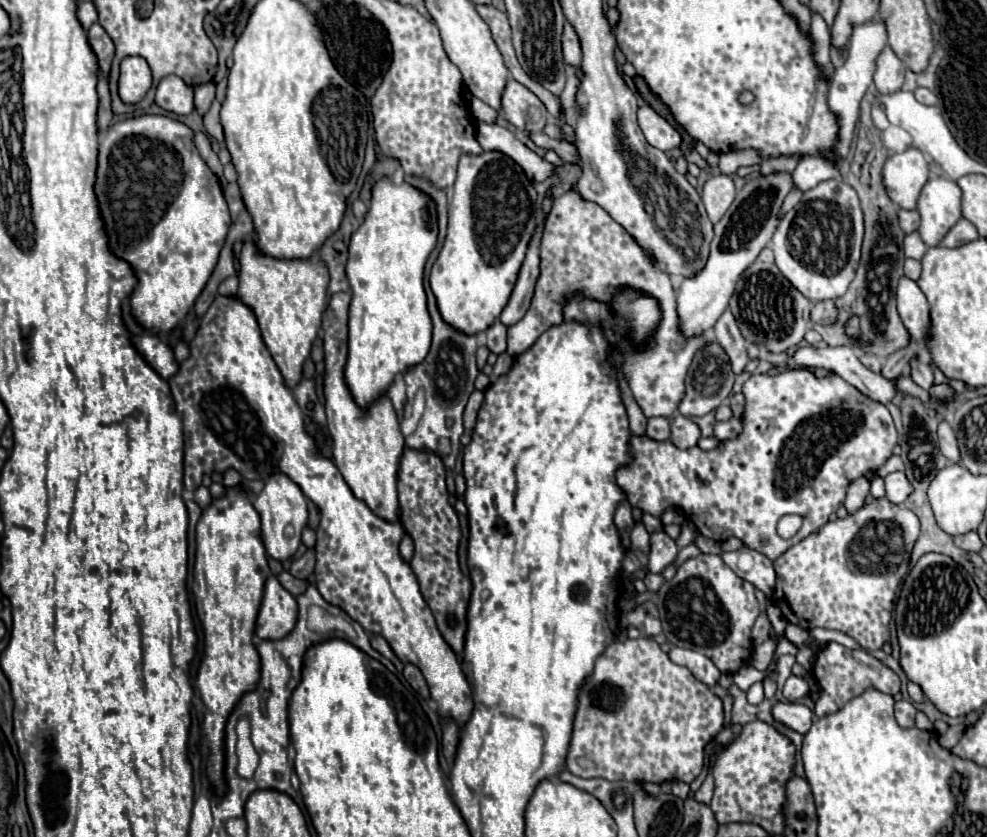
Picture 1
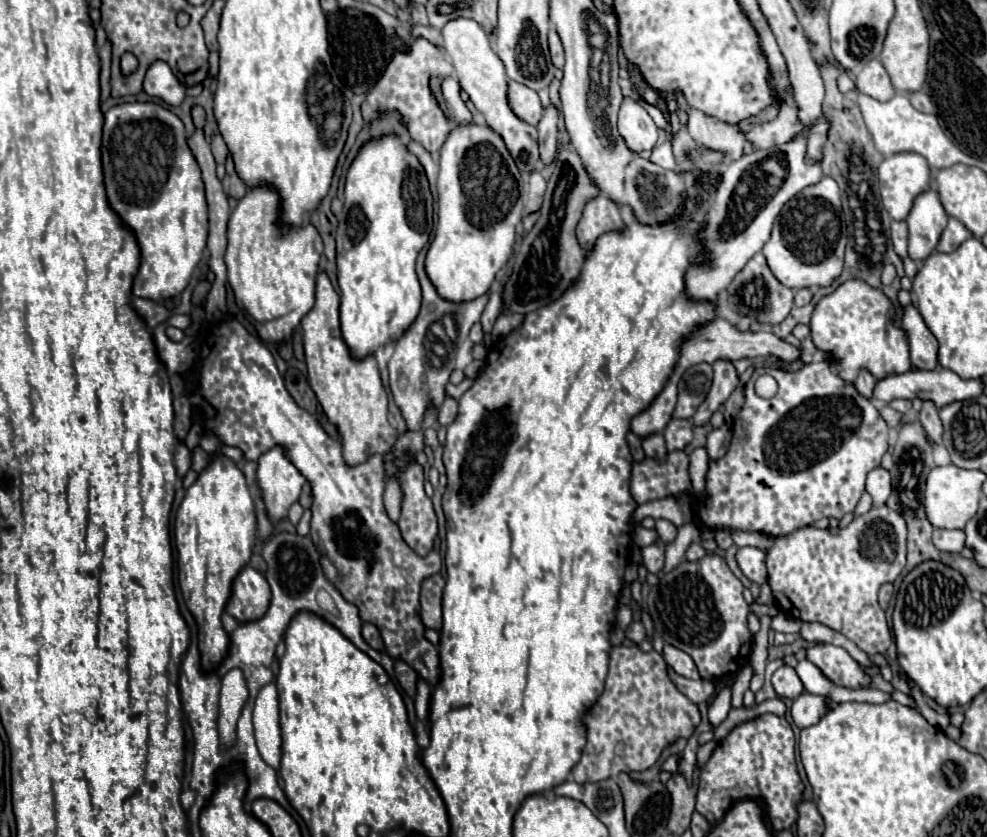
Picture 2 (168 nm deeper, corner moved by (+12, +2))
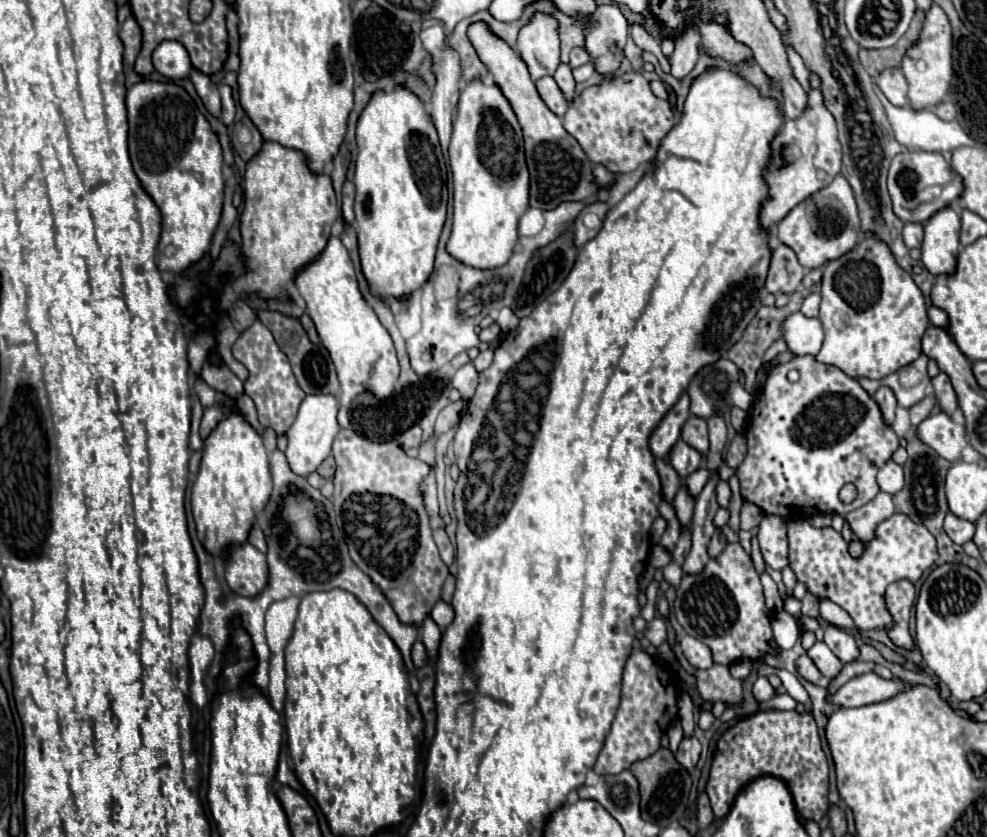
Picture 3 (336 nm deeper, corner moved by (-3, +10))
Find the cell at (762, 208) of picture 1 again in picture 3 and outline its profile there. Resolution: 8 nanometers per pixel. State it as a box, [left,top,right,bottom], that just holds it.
[759,72,843,236]

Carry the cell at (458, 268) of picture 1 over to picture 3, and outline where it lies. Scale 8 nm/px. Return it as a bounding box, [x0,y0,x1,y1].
[447,80,529,270]

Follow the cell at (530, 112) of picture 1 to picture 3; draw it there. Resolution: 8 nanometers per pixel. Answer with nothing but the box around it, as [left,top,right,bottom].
[535,76,569,118]

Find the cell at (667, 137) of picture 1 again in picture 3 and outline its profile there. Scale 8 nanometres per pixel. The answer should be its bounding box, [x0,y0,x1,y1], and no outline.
[563,72,673,206]

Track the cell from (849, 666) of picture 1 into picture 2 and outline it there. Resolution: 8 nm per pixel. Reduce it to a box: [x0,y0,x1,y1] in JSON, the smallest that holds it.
[806,644,870,688]

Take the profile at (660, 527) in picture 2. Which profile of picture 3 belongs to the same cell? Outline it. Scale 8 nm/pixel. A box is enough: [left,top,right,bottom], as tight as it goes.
[673,486,693,526]

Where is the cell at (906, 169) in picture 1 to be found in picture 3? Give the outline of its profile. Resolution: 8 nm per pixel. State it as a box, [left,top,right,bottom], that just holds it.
[889,152,963,222]

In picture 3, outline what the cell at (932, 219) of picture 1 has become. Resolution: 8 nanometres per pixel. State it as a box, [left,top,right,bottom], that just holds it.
[921,206,961,274]

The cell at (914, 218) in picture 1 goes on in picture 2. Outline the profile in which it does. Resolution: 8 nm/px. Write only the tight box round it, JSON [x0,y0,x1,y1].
[892,222,908,258]

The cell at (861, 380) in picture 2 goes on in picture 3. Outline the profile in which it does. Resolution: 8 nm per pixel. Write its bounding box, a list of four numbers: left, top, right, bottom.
[875,386,897,424]

